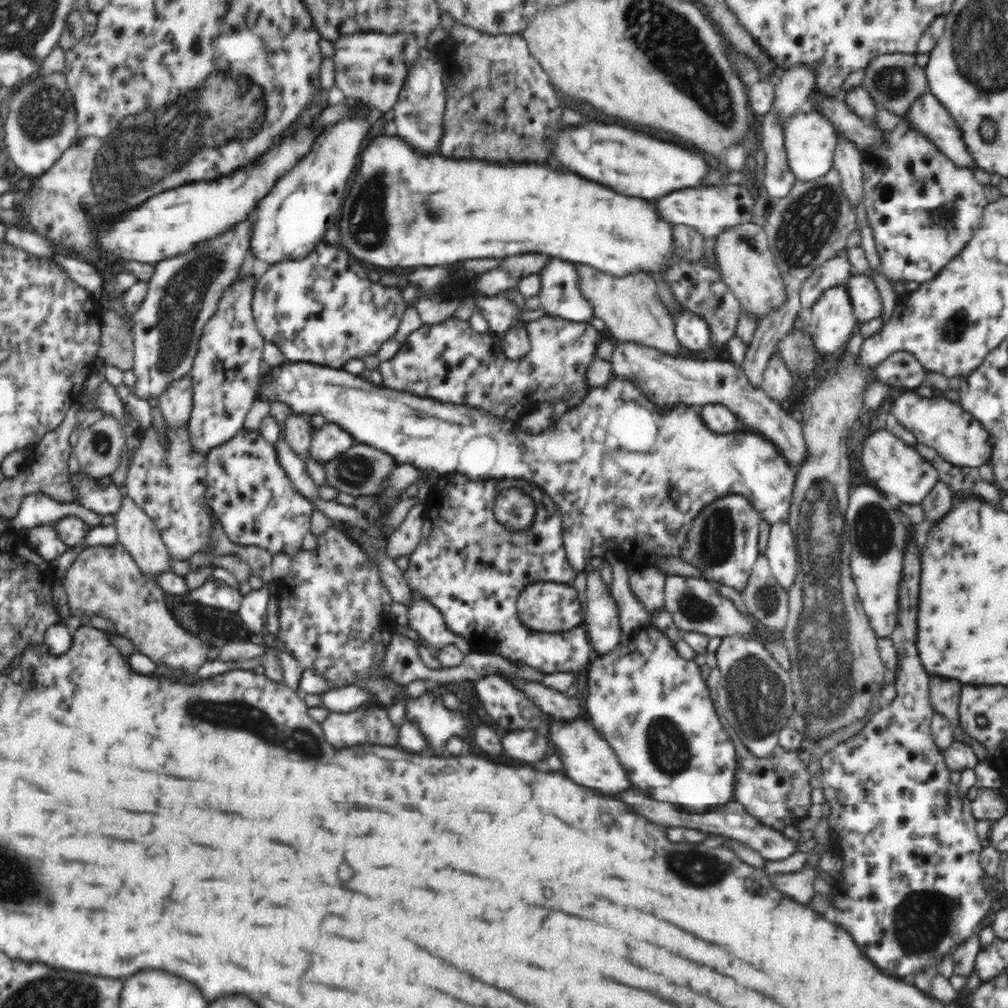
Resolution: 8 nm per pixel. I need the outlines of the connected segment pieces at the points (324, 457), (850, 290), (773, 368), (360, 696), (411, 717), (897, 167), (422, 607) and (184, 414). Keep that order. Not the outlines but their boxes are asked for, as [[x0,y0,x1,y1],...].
[[310,423,356,465],[843,275,883,323],[759,351,794,401],[320,684,370,712],[406,691,472,754],[863,118,989,285],[406,591,472,657],[157,375,193,424]]

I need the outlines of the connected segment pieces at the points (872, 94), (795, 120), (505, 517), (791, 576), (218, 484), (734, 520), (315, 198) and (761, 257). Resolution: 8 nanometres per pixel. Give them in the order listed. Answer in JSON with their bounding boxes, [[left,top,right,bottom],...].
[[859,54,929,116],[786,111,837,180],[493,488,536,530],[764,520,800,591],[207,430,315,558],[682,494,761,591],[250,100,374,264],[711,223,785,320]]

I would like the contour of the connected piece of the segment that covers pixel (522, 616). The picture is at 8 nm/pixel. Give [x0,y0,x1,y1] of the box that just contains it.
[517,582,585,635]

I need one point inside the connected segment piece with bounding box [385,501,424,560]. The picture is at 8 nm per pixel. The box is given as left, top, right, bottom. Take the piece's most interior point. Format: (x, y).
(400, 542)

